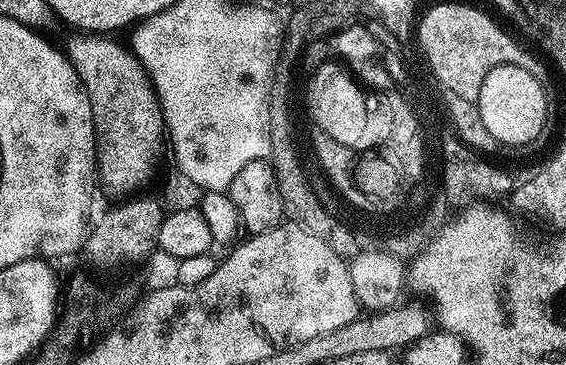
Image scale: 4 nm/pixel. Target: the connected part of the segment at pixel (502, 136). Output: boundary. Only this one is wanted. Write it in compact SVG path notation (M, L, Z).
M499 65L487 73L476 105L491 137L498 143L524 148L525 143L535 142L544 133L545 122L549 119L549 102L550 96L543 93L543 85L539 85L527 69L519 69L519 65Z

